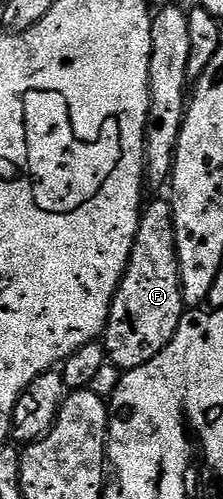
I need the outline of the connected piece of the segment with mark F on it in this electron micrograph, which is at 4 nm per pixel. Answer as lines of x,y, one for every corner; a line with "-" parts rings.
165,198
154,199
151,203
149,200
145,204
134,238
134,247
130,251
130,263
126,266
121,283
118,284
114,300
110,302
110,316
104,332
104,348
109,362
127,372
152,361
165,349
168,341
172,341
183,314
182,273
178,270
178,246
174,240
174,210

